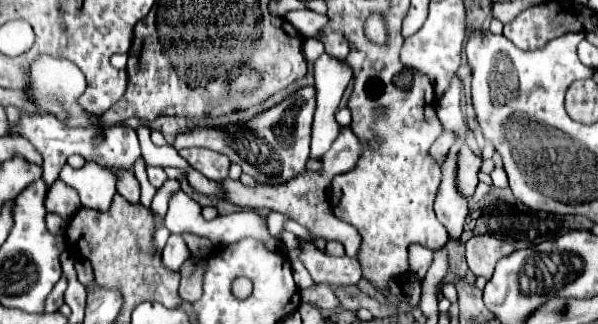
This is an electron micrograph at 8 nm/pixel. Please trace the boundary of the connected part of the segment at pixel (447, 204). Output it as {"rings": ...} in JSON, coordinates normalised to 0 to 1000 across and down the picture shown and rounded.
{"rings":[[[756,457],[753,481],[742,506],[742,556],[739,556],[736,593],[729,605],[726,648],[729,648],[732,679],[746,698],[753,741],[769,747],[769,728],[776,710],[776,673],[783,660],[783,623],[763,593],[763,562],[759,562],[763,469],[766,469],[766,457]]]}

